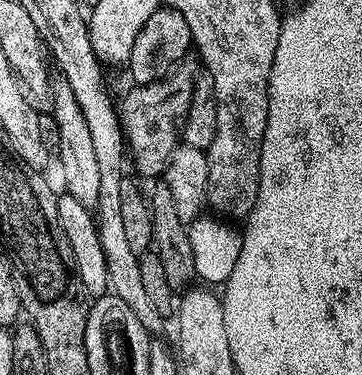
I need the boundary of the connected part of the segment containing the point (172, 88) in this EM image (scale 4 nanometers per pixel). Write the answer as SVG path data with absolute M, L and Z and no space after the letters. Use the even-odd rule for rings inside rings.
M189 56L179 63L167 76L145 86L136 84L132 91L119 103L119 122L130 156L144 178L156 180L168 167L170 156L182 142L182 123L188 117L188 109L196 88L196 80L202 66L195 57Z

